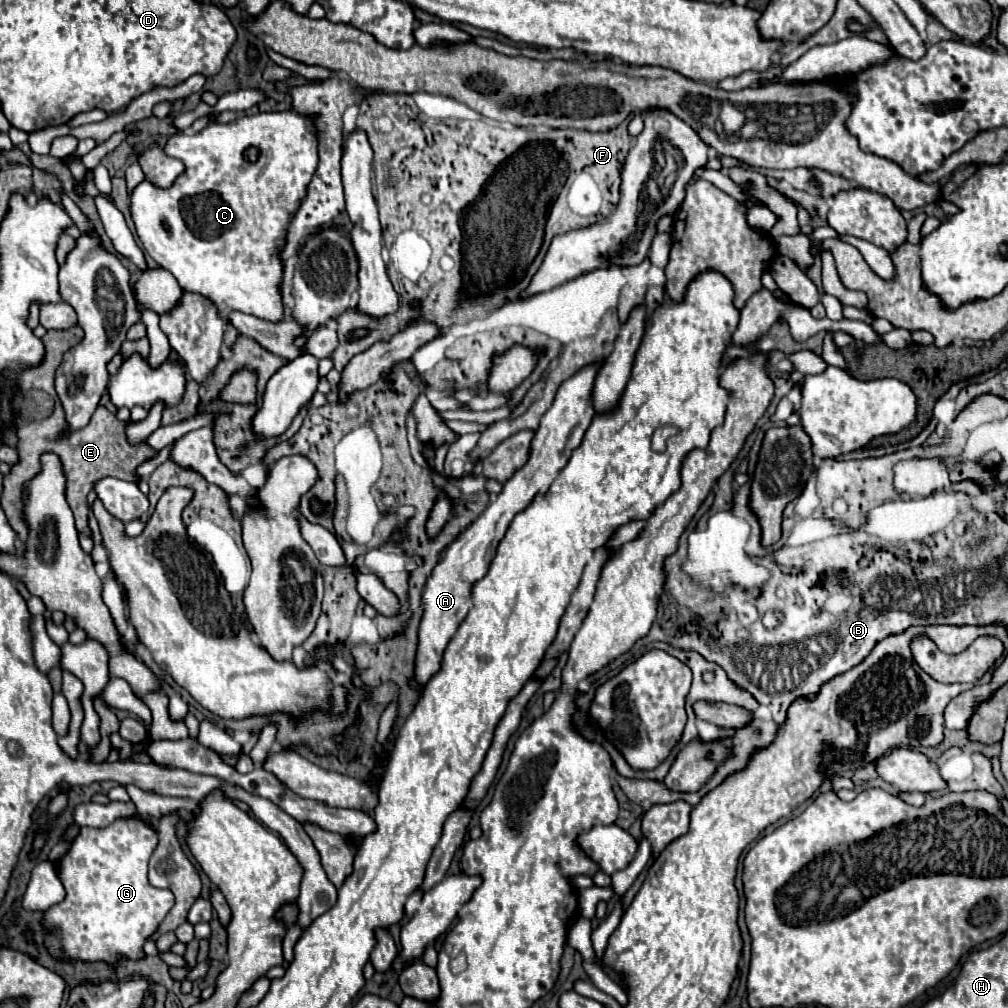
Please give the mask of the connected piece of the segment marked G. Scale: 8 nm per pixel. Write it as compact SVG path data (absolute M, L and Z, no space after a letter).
M119 818L105 828L81 828L69 852L59 860L59 878L67 890L67 896L45 914L47 926L59 926L59 936L49 936L45 940L47 948L55 956L61 956L61 950L65 950L69 958L79 960L113 962L117 956L127 956L131 960L143 956L143 942L157 930L157 926L175 904L171 890L155 888L147 880L147 862L155 846L155 830L139 818Z

